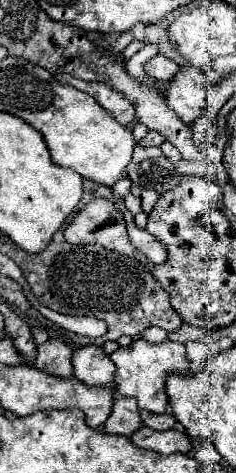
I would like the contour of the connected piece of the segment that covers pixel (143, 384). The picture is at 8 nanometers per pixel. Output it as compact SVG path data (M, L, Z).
M142 339L132 341L128 347L120 347L110 355L112 363L116 365L116 391L122 397L134 397L140 409L150 413L166 413L168 411L168 395L166 395L166 379L174 373L188 375L190 361L186 357L186 349L182 343L164 341L158 345L146 343Z

